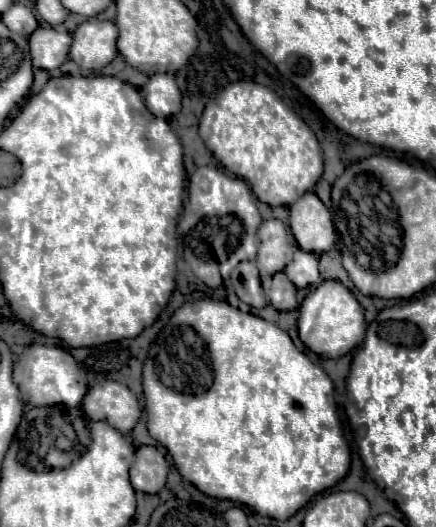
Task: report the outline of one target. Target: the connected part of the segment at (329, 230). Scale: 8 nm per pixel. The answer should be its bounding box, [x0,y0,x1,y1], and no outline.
[289,192,335,254]

